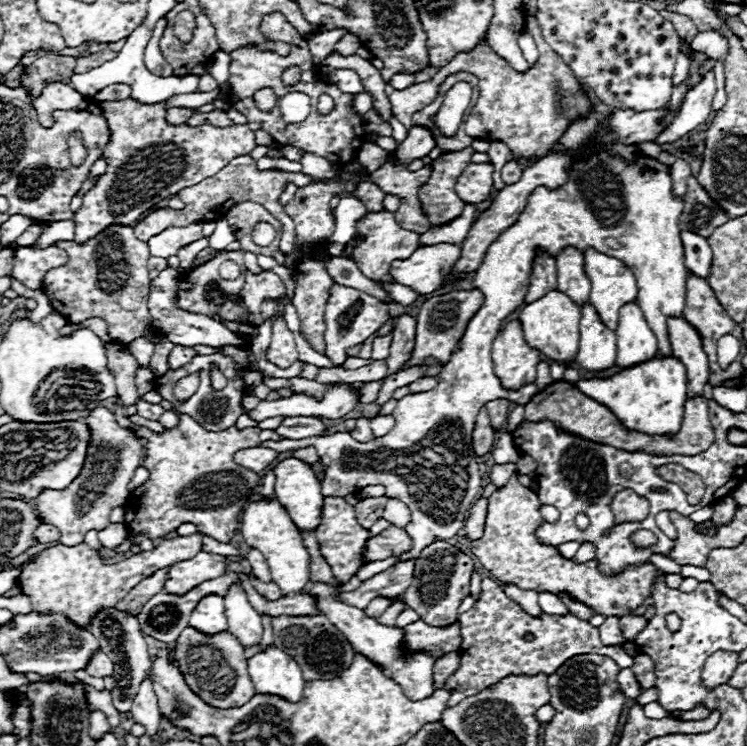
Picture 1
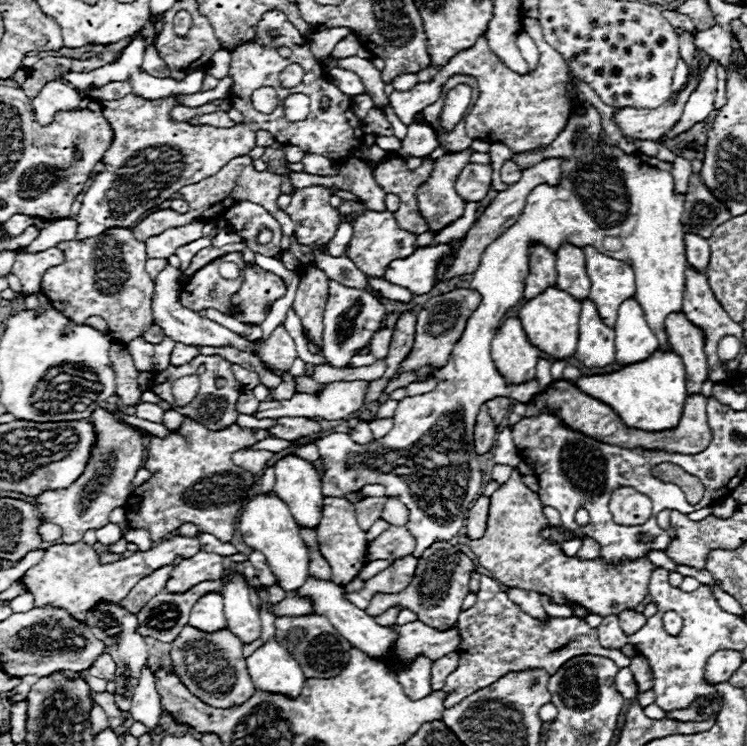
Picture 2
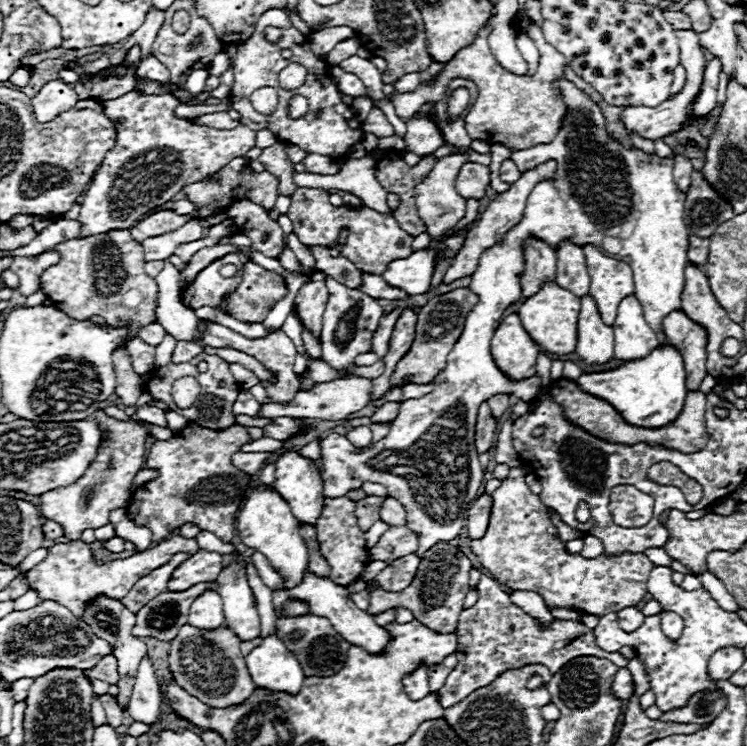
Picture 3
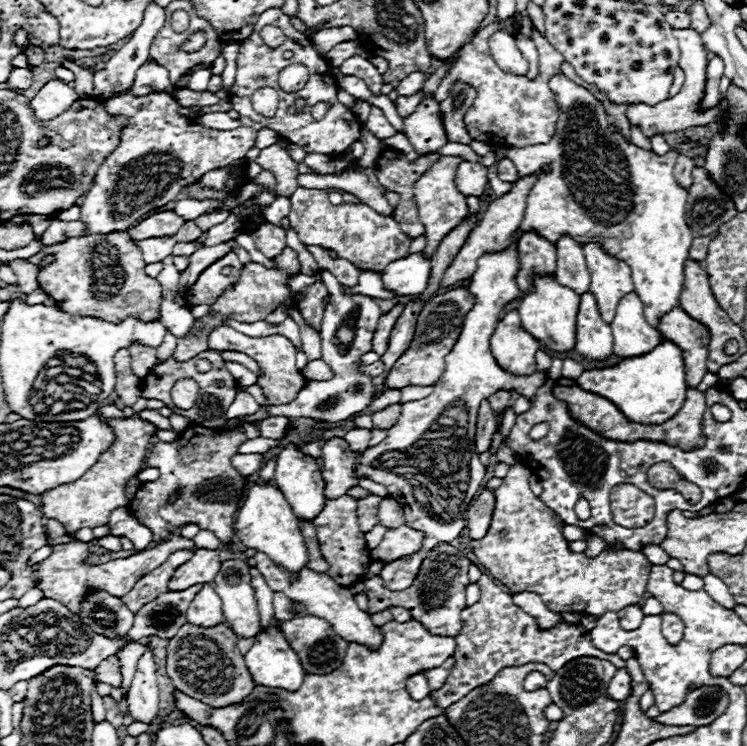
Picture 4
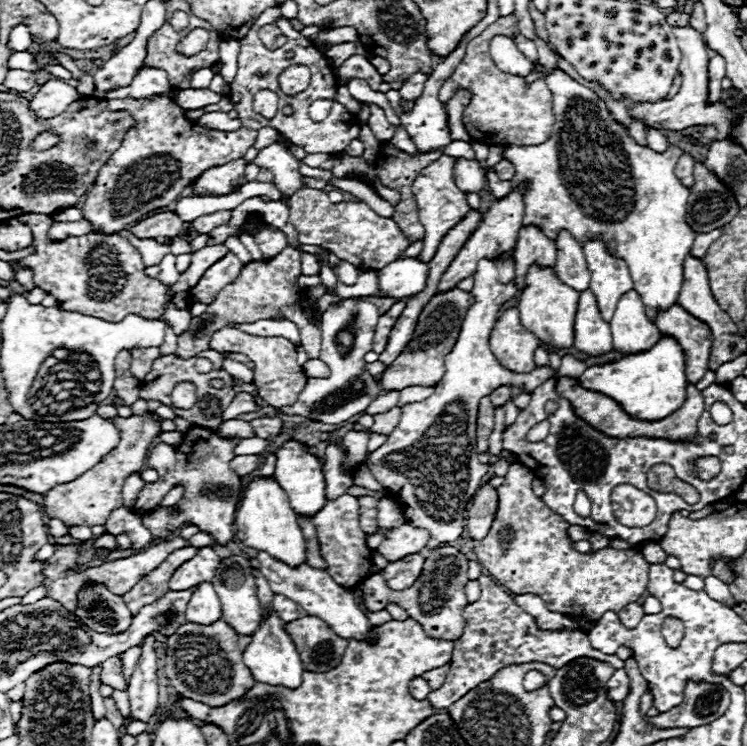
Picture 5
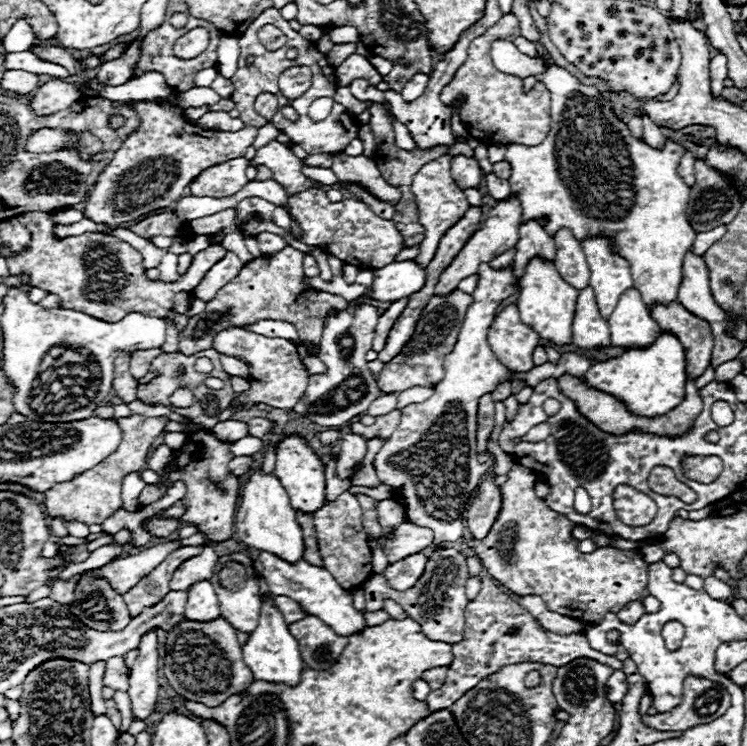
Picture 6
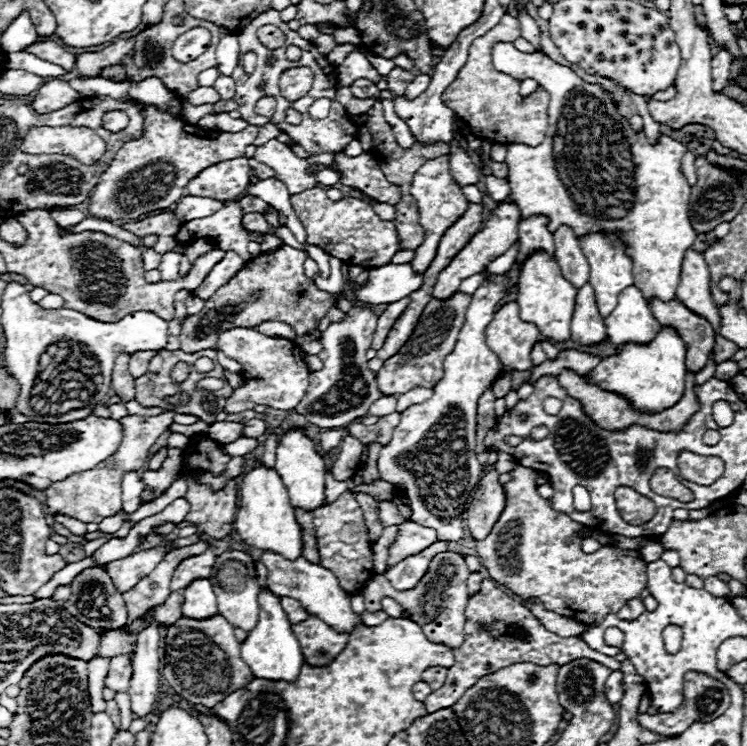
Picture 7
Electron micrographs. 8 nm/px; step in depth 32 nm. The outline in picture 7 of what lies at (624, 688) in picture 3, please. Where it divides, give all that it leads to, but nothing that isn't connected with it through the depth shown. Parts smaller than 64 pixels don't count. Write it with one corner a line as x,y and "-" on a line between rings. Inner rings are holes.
614,670
608,680
606,680
606,698
610,700
610,704
618,704
624,696
624,686
622,686
622,672

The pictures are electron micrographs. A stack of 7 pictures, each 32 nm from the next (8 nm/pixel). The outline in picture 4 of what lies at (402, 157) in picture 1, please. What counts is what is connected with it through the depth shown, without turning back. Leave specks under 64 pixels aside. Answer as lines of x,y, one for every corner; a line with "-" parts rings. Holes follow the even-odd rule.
426,98
412,116
404,118
406,138
414,146
418,154
430,154
448,144
446,132
442,128
438,102
432,98

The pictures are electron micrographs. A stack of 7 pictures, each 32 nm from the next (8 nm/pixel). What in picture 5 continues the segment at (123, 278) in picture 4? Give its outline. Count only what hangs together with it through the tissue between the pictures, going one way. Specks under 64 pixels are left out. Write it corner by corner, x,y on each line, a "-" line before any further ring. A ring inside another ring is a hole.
26,214
20,216
24,224
30,226
34,236
36,252
22,258
22,264
30,264
34,268
34,284
58,300
58,306
68,312
80,312
86,316
102,318
106,322
124,320
128,314
138,314
142,318
160,318
164,304
170,302
172,294
188,292
194,287
200,274
210,268
210,264
218,262
226,252
230,252
224,244
206,246
191,254
188,269
180,275
174,286
162,286
158,280
148,278
144,274
142,254
120,234
88,234
88,236
70,236
62,242
48,242
46,232
52,224
52,218
46,214
-
96,248
96,286
90,286
92,278
92,262
90,254

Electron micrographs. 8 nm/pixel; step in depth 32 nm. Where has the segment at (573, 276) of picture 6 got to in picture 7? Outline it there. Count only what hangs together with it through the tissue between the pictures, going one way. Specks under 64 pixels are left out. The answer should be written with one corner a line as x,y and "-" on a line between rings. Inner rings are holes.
566,226
558,228
554,232
554,242
556,242
556,262
560,266
562,276
572,282
576,288
582,288
588,282
590,268
586,262
586,256
580,248
580,240
574,236
574,232

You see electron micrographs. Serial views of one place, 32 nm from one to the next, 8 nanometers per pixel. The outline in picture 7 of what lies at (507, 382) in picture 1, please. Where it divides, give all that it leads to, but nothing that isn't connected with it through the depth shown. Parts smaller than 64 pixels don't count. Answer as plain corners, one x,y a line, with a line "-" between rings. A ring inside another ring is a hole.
508,302
494,314
494,322
486,328
488,348
510,370
530,370
530,352
542,340
540,332
518,318
518,304

